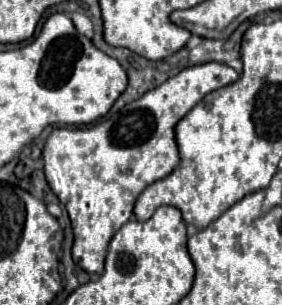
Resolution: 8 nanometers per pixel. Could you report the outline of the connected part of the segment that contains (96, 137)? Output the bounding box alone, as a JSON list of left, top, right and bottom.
[43,62,239,274]

